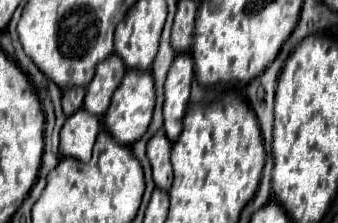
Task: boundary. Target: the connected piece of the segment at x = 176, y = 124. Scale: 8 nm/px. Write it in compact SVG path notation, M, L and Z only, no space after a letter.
M178 54L166 76L164 98L164 130L174 142L182 132L182 118L188 106L190 84L194 78L194 62L190 54Z

